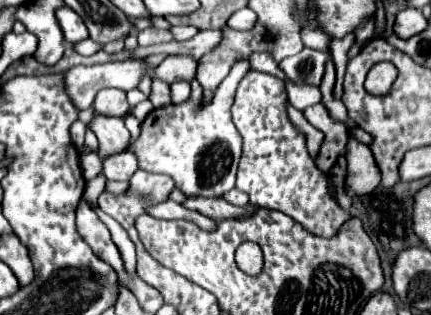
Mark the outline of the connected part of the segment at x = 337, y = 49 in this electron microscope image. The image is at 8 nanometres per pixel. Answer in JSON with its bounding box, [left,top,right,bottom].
[329,35,355,98]

